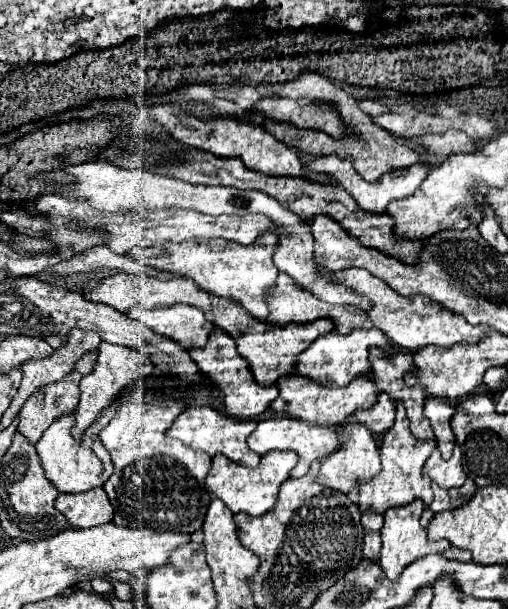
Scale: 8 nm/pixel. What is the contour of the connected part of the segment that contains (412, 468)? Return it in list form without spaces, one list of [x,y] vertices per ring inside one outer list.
[[[397,402],[397,420],[391,430],[385,432],[381,442],[381,472],[375,474],[367,484],[359,486],[359,510],[375,510],[383,514],[391,506],[403,506],[413,502],[415,498],[421,498],[425,504],[433,500],[431,492],[431,480],[423,476],[423,464],[429,458],[429,454],[437,448],[435,440],[419,440],[411,434],[403,402]]]

